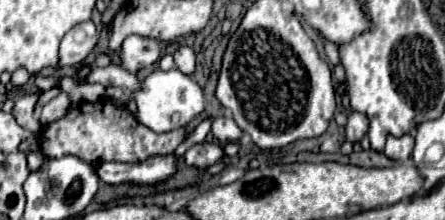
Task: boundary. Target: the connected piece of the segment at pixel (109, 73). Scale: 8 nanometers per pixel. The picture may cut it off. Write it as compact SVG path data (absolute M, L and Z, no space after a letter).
M107 66L107 68L93 68L91 74L79 82L99 82L103 86L121 86L129 92L137 92L137 86L141 86L141 80L135 72L125 70L123 66Z

